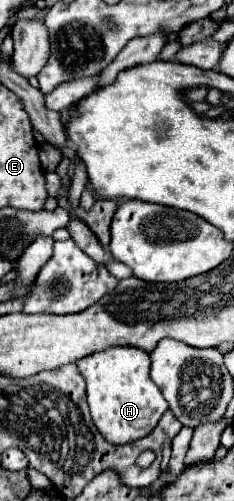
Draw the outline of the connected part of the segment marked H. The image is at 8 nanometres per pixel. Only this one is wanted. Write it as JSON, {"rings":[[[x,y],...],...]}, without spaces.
{"rings":[[[113,346],[101,354],[91,354],[77,362],[81,374],[87,380],[87,404],[91,410],[93,424],[99,434],[117,446],[145,438],[155,430],[161,416],[169,410],[159,386],[151,380],[149,368],[151,358],[143,350],[129,346]]]}

